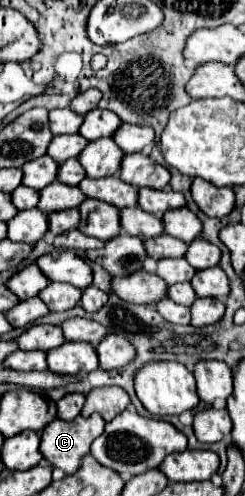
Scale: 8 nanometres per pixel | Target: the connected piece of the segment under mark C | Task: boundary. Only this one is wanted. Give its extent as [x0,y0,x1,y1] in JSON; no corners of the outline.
[41,413,105,475]

